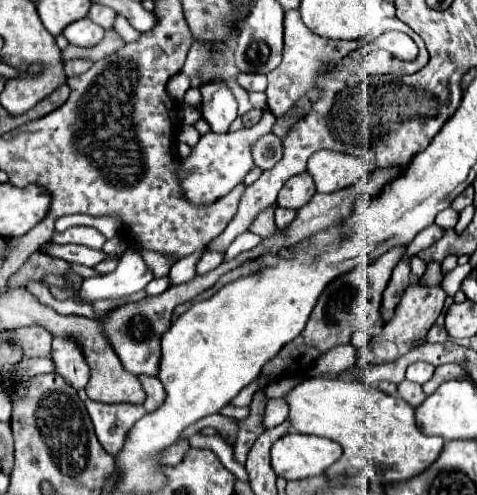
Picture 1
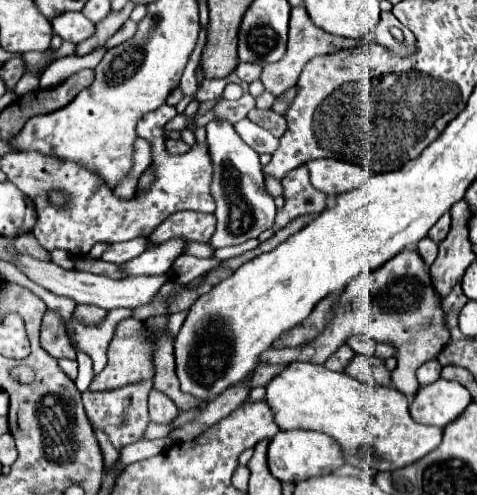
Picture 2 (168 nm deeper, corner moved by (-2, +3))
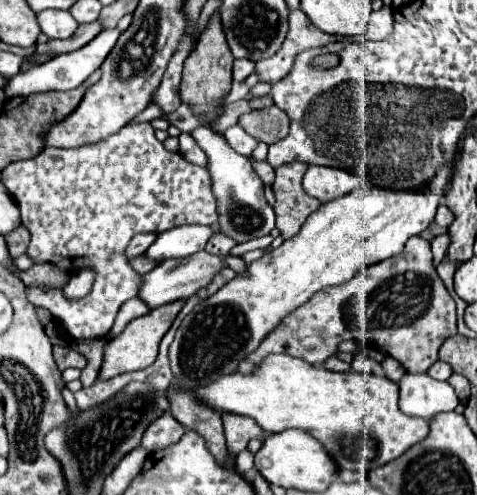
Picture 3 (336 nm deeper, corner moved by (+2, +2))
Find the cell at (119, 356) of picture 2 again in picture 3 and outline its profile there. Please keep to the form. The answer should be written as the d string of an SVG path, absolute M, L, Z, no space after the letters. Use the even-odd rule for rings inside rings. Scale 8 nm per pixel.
M178 299L178 301L172 301L172 303L160 305L160 307L152 309L148 315L134 319L118 337L110 339L104 347L104 363L102 363L98 379L110 379L110 377L116 377L116 375L126 373L126 371L150 367L156 361L158 343L160 343L162 335L170 329L170 325L174 323L174 319L180 313L180 309L184 307L184 303L186 303L184 299Z

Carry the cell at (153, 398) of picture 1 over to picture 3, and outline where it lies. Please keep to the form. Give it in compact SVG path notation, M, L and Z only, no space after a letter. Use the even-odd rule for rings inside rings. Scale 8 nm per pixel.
M162 415L156 423L152 423L152 427L148 427L148 433L144 433L142 447L148 453L154 453L178 443L184 433L186 429L172 415Z

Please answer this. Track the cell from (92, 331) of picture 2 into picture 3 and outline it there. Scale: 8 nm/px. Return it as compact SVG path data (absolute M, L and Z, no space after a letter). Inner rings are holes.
M140 297L130 299L128 303L124 303L124 307L120 307L120 311L118 311L118 317L116 317L116 323L114 323L112 331L108 333L108 339L110 339L110 337L120 335L120 333L122 333L122 329L124 329L132 319L142 317L142 315L146 315L148 311L150 311L150 307L148 307Z

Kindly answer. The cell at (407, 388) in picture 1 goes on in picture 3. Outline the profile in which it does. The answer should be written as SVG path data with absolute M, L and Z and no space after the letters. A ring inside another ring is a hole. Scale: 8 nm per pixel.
M416 235L408 239L404 249L392 259L364 267L364 271L354 275L348 283L326 287L308 299L308 303L288 313L280 325L266 335L264 343L240 361L240 371L252 373L270 353L288 353L310 365L322 365L336 353L340 341L352 339L384 351L400 361L406 371L426 373L438 361L442 343L456 333L456 303L432 265L430 243Z

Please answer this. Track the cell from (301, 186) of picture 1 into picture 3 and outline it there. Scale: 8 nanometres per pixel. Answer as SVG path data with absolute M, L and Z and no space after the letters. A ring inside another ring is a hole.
M300 161L276 169L276 179L272 185L272 191L276 195L274 213L276 213L276 227L280 229L284 239L294 237L308 219L308 215L312 215L320 207L318 199L312 199L302 189L302 177L306 169L308 165Z

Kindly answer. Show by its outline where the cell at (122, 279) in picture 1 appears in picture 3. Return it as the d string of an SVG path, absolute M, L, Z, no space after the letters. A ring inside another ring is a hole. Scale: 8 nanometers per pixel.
M206 225L176 227L172 231L160 233L156 243L152 243L152 247L144 255L154 261L188 257L188 255L202 251L206 247L208 239L216 233L220 233L218 227L206 227Z

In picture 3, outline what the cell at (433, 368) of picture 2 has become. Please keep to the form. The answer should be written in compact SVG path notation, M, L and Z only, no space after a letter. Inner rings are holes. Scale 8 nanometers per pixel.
M436 361L436 363L428 369L428 375L434 377L434 379L438 379L438 381L448 381L452 373L454 373L452 367L450 367L448 363L444 363L444 361Z

